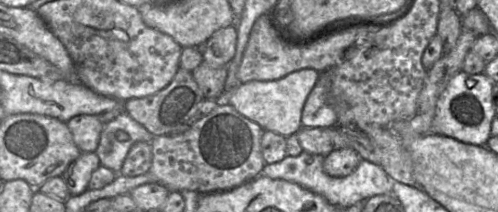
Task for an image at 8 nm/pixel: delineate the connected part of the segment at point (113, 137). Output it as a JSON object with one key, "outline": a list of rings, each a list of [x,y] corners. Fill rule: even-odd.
{"outline":[[[126,111],[106,122],[95,151],[100,164],[119,173],[133,144],[151,143],[154,135],[134,120]]]}

